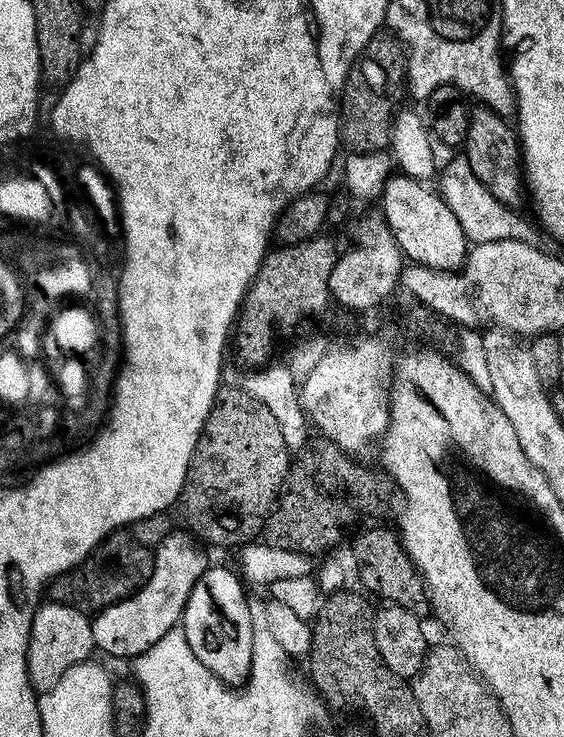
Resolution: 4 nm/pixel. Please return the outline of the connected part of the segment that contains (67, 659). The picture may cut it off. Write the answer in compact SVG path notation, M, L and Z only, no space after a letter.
M41 603L32 619L28 639L28 677L33 688L40 694L54 690L62 674L66 674L70 666L85 663L95 648L92 620L85 613L65 604Z

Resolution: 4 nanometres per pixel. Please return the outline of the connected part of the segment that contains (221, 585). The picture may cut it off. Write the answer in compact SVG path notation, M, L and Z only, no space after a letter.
M210 566L200 575L194 590L190 590L182 617L182 635L195 663L206 666L229 686L243 685L252 670L252 604L244 597L243 587L241 577L230 569Z

